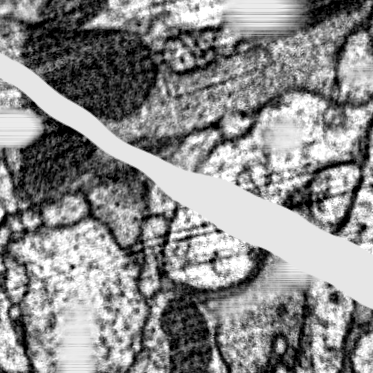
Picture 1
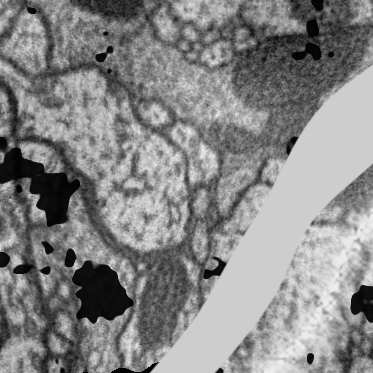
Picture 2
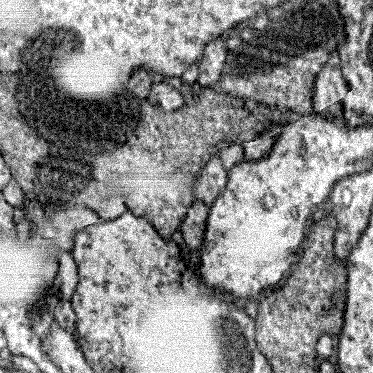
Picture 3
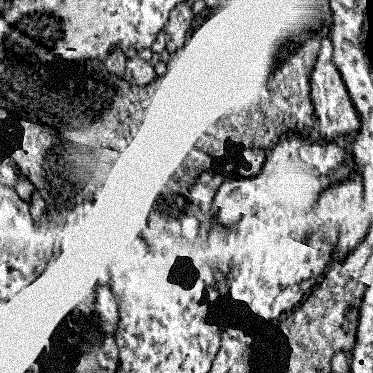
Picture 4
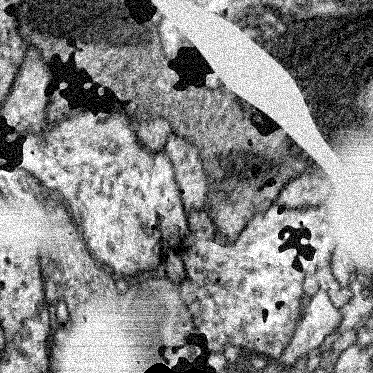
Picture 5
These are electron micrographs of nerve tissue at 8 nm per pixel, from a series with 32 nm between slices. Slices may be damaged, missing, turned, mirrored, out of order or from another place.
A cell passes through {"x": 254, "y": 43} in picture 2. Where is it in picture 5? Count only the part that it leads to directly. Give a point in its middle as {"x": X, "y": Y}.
{"x": 269, "y": 24}

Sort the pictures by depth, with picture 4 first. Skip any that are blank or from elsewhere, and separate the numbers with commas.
4, 3, 5, 1, 2

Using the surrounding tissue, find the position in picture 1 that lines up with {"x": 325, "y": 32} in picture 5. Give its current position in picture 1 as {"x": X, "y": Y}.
{"x": 101, "y": 47}

